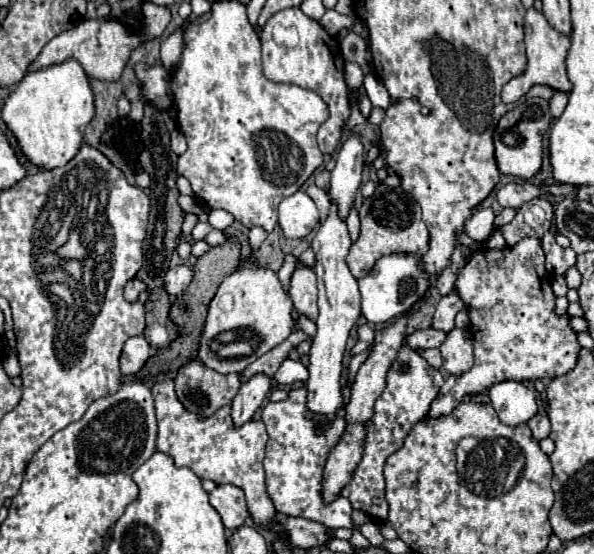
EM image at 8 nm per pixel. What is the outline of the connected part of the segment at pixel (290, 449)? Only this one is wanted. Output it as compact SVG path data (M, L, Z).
M292 389L288 397L280 403L268 403L262 409L262 421L268 429L268 445L266 445L266 487L282 515L288 517L304 517L318 521L330 529L354 529L352 523L352 505L346 497L338 497L332 503L326 503L322 497L322 473L330 451L342 439L346 429L346 411L338 409L334 419L326 419L320 413L312 413L306 405L308 389Z

